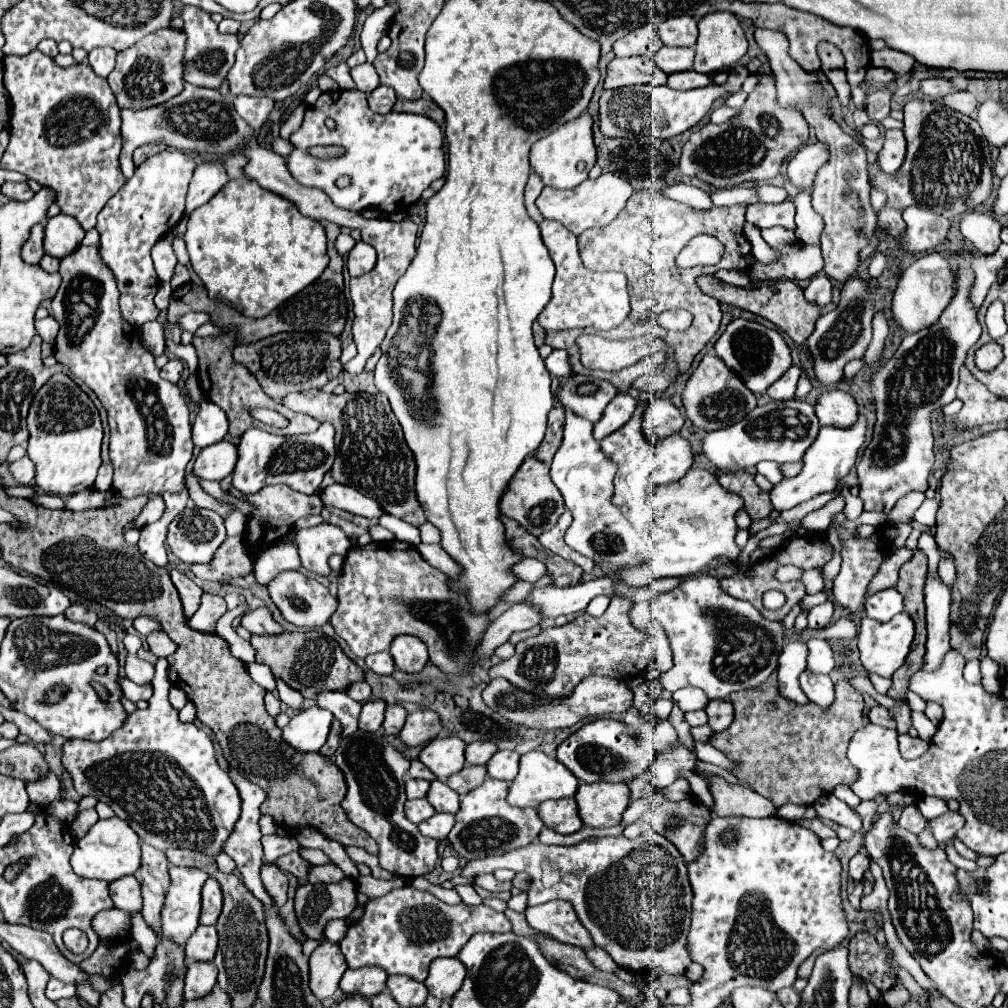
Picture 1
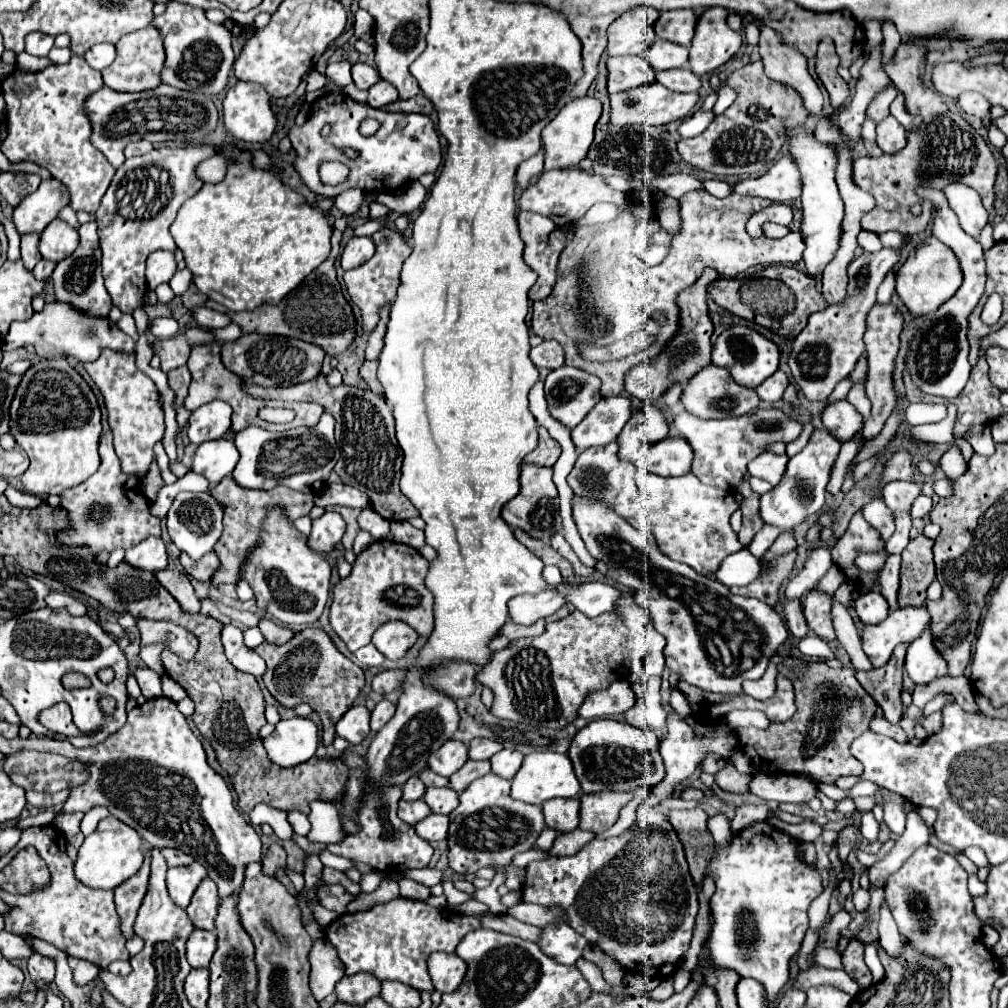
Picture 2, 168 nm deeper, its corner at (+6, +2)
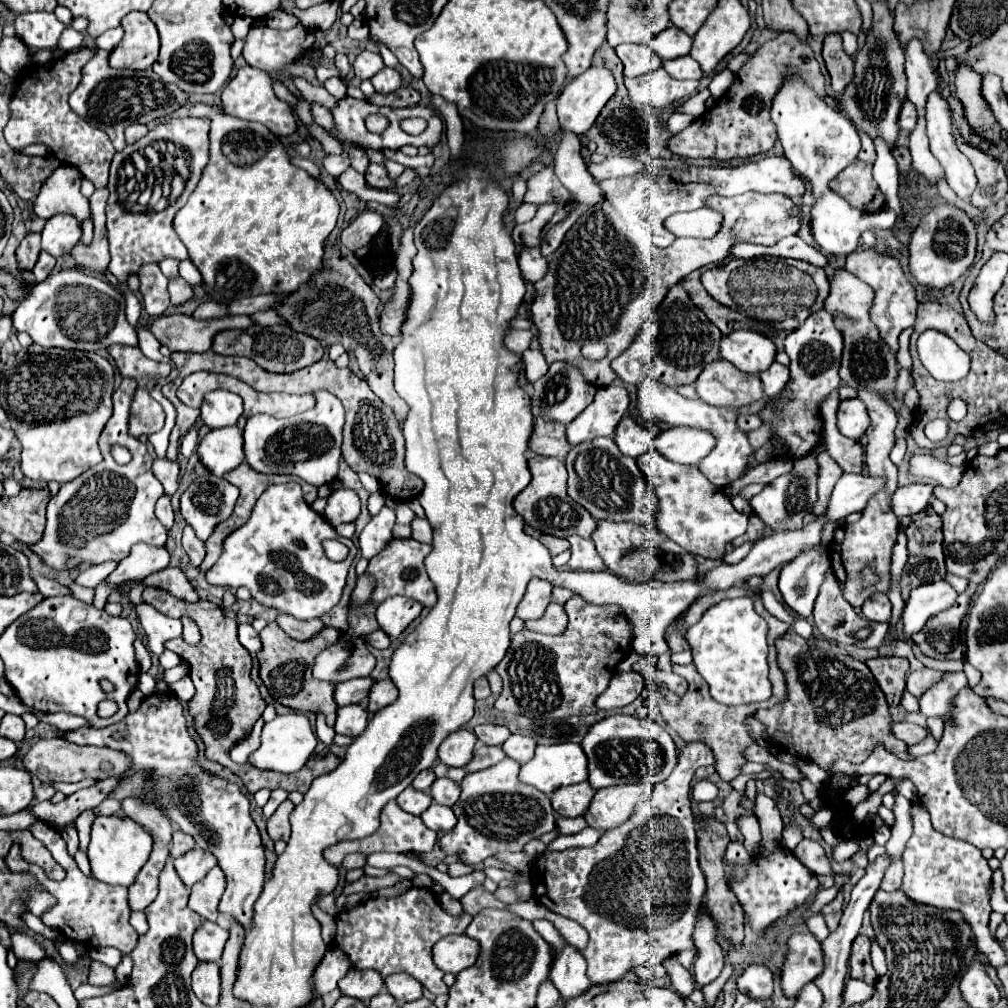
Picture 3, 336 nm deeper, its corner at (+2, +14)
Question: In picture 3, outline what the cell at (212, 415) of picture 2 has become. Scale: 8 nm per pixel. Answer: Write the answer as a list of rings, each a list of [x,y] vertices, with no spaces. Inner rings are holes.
[[[213,390],[205,394],[201,404],[201,420],[207,428],[225,428],[235,426],[243,414],[243,402],[237,394],[227,390]]]

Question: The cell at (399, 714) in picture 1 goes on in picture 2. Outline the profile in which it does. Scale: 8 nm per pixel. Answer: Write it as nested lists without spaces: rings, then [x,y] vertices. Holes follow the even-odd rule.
[[[389,700],[377,702],[373,712],[371,712],[371,730],[373,732],[381,730],[393,718],[393,714],[395,714],[395,704],[393,702],[389,702]]]

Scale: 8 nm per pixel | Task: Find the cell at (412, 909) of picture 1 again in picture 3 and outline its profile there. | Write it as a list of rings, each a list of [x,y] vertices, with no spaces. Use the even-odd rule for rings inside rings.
[[[409,888],[395,898],[369,898],[351,910],[339,912],[335,916],[335,944],[349,956],[357,970],[371,968],[383,976],[407,972],[433,994],[447,994],[443,972],[431,960],[431,948],[449,934],[463,934],[471,920],[473,916],[467,912],[461,912],[459,916],[447,914],[431,890]]]

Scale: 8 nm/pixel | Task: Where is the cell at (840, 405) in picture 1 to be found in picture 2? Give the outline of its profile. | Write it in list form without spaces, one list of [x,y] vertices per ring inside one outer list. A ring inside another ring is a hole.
[[[841,400],[823,408],[823,424],[839,442],[847,442],[861,432],[863,416],[847,400]]]

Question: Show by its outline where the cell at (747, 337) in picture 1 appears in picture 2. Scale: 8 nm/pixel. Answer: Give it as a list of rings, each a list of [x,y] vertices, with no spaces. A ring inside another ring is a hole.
[[[731,326],[729,330],[725,330],[717,342],[713,344],[713,364],[721,366],[725,370],[729,370],[729,374],[733,376],[733,380],[741,386],[747,388],[757,388],[763,380],[767,380],[779,366],[779,348],[767,340],[765,336],[761,336],[759,332],[747,328],[747,326]]]

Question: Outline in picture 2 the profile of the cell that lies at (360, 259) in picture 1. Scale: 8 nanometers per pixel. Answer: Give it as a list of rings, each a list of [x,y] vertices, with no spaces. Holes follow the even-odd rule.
[[[353,236],[347,242],[347,246],[343,248],[341,266],[343,266],[343,270],[357,268],[357,266],[365,264],[373,254],[375,254],[375,244],[369,236]]]

